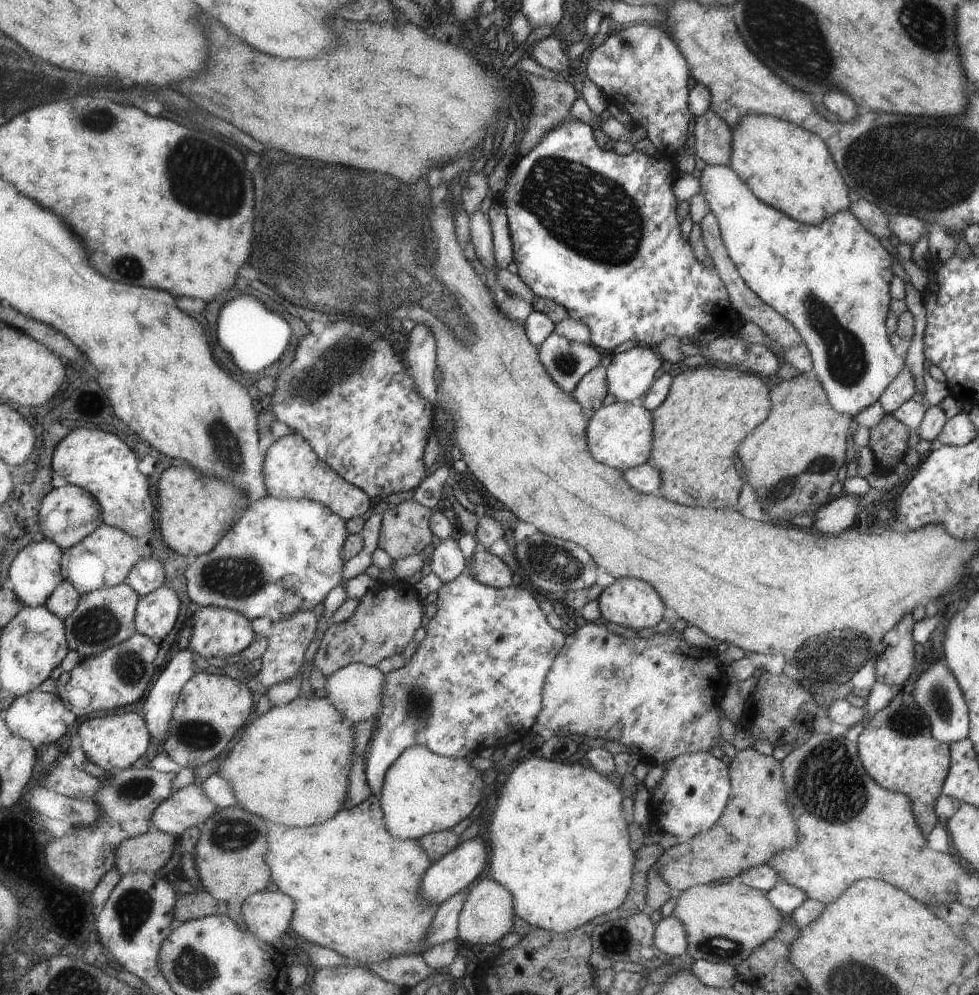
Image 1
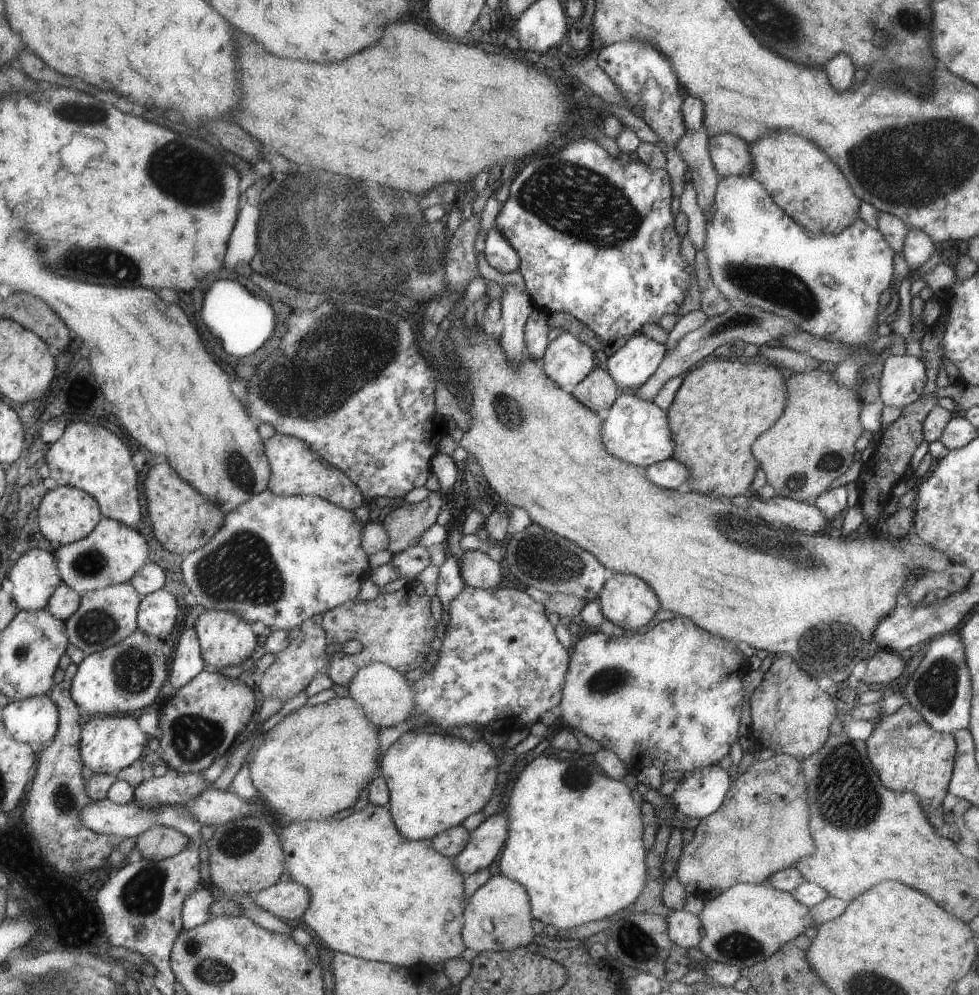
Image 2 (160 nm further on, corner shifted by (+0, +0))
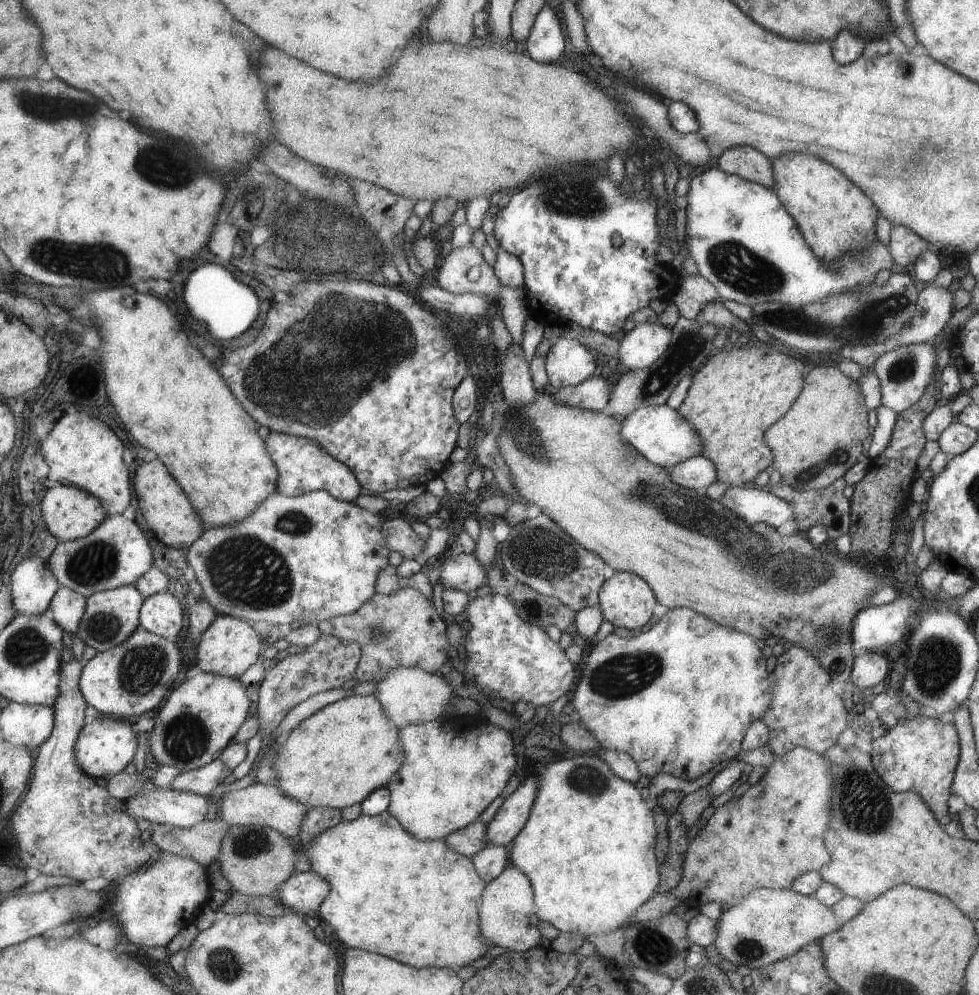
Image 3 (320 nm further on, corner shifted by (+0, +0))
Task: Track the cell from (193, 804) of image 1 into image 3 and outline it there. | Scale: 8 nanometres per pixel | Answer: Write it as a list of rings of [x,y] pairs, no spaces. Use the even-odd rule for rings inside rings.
[[[254,783],[247,788],[238,790],[226,790],[220,797],[218,817],[227,826],[263,826],[281,832],[281,835],[296,838],[299,832],[299,825],[309,807],[300,804],[299,801],[291,800],[280,792],[279,788],[270,785]]]

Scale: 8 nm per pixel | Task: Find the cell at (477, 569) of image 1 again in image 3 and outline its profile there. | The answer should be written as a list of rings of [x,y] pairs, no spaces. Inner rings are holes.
[[[460,551],[447,555],[439,563],[439,578],[443,588],[455,588],[468,593],[486,583],[485,568],[473,554],[463,554]]]

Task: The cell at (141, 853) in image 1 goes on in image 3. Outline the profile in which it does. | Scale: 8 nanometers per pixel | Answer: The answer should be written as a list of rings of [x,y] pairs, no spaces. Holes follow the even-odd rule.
[[[218,816],[215,820],[203,820],[193,828],[155,824],[150,828],[150,840],[166,855],[191,856],[208,867],[220,855],[220,843],[229,828]]]

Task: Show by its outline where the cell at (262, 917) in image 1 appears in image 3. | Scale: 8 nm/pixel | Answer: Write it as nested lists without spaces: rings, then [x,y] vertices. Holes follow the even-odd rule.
[[[313,872],[294,873],[277,888],[274,898],[289,911],[301,916],[316,915],[331,891],[329,884]]]

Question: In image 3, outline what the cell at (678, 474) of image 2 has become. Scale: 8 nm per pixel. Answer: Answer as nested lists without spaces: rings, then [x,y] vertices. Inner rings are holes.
[[[693,456],[667,469],[673,484],[690,490],[703,491],[717,480],[715,466],[703,456]]]

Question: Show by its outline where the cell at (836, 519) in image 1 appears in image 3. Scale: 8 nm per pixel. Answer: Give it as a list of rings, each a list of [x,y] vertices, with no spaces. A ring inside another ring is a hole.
[[[751,484],[724,488],[719,502],[747,524],[764,523],[776,528],[784,522],[793,522],[793,510],[785,500]]]

